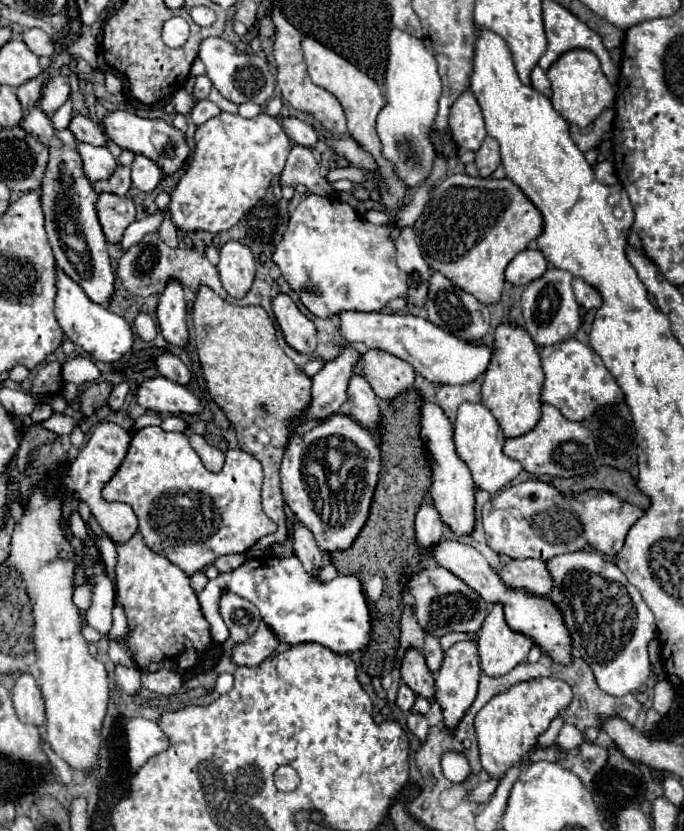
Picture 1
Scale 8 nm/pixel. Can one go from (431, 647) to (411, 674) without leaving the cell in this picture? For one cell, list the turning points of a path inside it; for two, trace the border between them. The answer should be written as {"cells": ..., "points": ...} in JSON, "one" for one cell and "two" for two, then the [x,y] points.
{"cells":"two","points":[[421,650],[421,653],[424,655],[428,670],[433,675],[435,675]]}

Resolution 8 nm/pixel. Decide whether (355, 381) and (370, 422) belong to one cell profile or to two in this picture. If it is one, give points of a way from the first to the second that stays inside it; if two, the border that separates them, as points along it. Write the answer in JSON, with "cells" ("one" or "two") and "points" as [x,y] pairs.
{"cells":"one","points":[[361,396]]}

